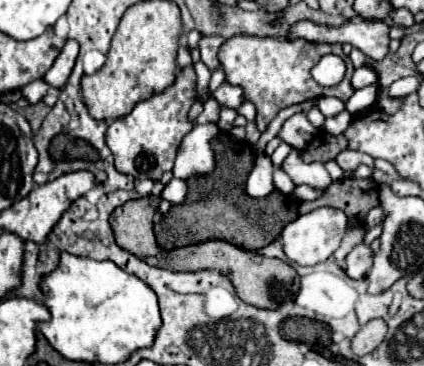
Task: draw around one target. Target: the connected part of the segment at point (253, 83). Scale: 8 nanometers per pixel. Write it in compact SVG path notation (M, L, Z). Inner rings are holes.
M235 35L227 39L219 47L219 61L227 75L227 83L239 85L243 89L245 99L249 99L257 107L257 127L259 131L265 131L269 121L285 107L303 103L307 99L333 95L341 101L347 101L355 89L351 87L351 75L353 65L351 59L343 53L339 45L313 45L309 41L285 41L285 39L273 39L273 37L249 37L249 35ZM323 55L339 55L345 61L345 77L341 83L337 83L333 89L323 89L315 83L311 77L311 69L319 63Z

